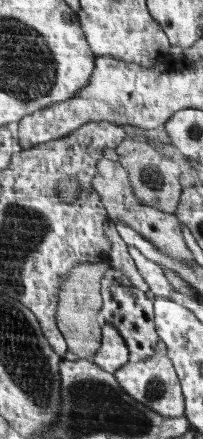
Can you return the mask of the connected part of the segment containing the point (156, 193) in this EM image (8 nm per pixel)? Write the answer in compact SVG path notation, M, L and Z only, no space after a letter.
M127 137L118 146L117 153L120 155L119 161L130 172L130 183L134 185L134 193L138 195L138 198L142 199L142 203L175 214L183 192L183 188L180 186L180 176L184 171L182 166L170 159L166 153L152 147L146 140Z

